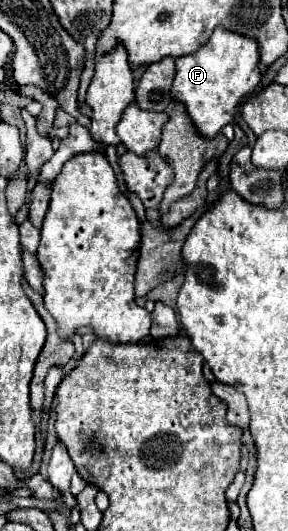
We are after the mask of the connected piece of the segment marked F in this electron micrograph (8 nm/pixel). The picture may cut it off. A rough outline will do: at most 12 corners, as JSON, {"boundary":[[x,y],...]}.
{"boundary":[[222,27],[176,59],[172,99],[212,139],[260,85],[254,39]]}

